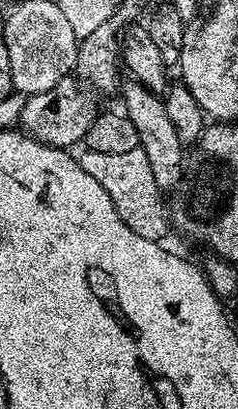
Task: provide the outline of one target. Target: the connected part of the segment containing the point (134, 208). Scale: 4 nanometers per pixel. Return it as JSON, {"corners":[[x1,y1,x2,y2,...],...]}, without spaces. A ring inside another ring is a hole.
{"corners":[[142,148,132,149,132,153,96,153,89,149,83,152,83,155,77,156,78,163,84,169,84,173,90,174,104,188,104,193,112,197,112,205,116,205,116,213,124,221,124,225,128,225,132,233,153,243,165,240,166,227,168,231,168,207,164,202,164,195,158,186,156,177,152,173,152,165,148,165,148,157,142,152]]}

